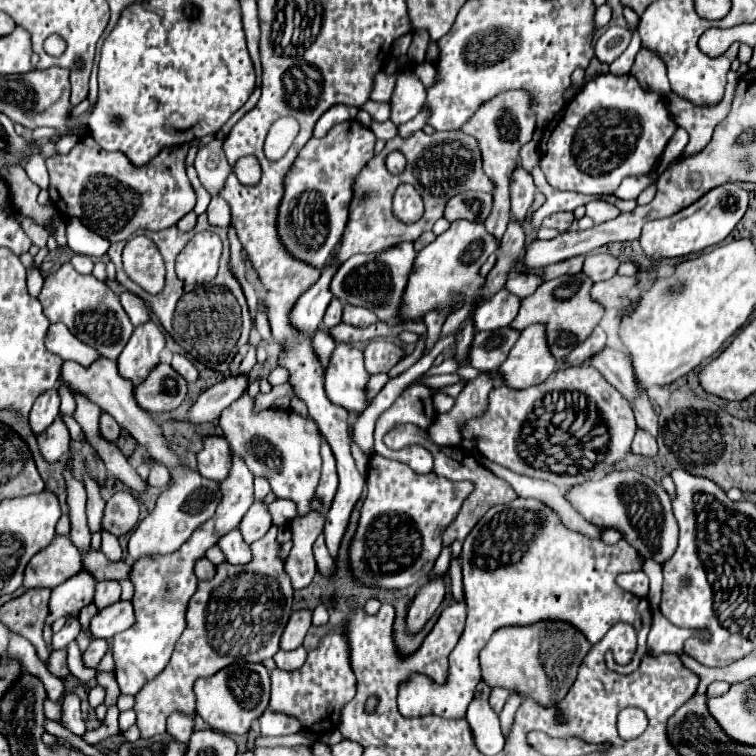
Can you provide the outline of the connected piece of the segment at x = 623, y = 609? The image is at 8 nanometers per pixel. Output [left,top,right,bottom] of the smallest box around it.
[398,498,652,720]

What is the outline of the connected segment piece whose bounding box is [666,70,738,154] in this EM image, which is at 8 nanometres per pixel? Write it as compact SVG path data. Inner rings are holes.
M730 70L730 74L726 76L726 90L724 90L726 100L724 100L724 104L710 106L710 108L694 106L692 102L686 102L686 98L678 98L678 94L668 94L666 96L670 114L674 116L678 126L682 126L690 134L690 142L688 142L684 154L700 152L702 146L706 146L710 142L714 126L720 120L724 120L724 116L728 116L736 82L738 82L738 74L734 70Z

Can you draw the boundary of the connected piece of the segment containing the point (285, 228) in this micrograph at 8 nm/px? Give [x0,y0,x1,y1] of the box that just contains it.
[278,120,374,270]

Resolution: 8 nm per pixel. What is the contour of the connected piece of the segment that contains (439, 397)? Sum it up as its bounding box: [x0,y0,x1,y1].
[434,394,454,414]

